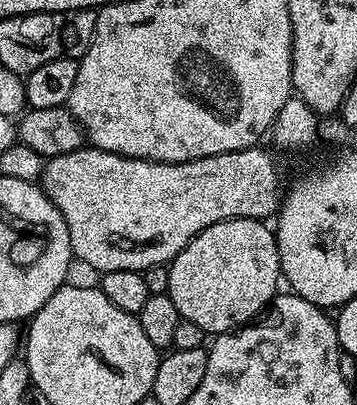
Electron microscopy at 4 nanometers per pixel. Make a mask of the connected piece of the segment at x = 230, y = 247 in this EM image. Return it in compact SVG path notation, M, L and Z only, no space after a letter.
M238 218L202 230L172 259L167 294L178 306L181 320L194 322L205 334L219 334L259 317L256 315L273 303L276 283L281 280L275 231L265 221Z

